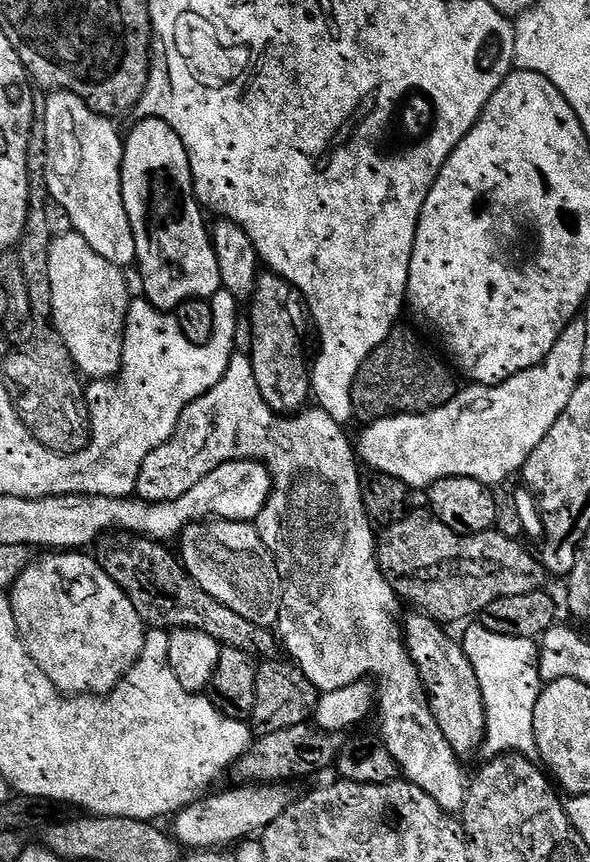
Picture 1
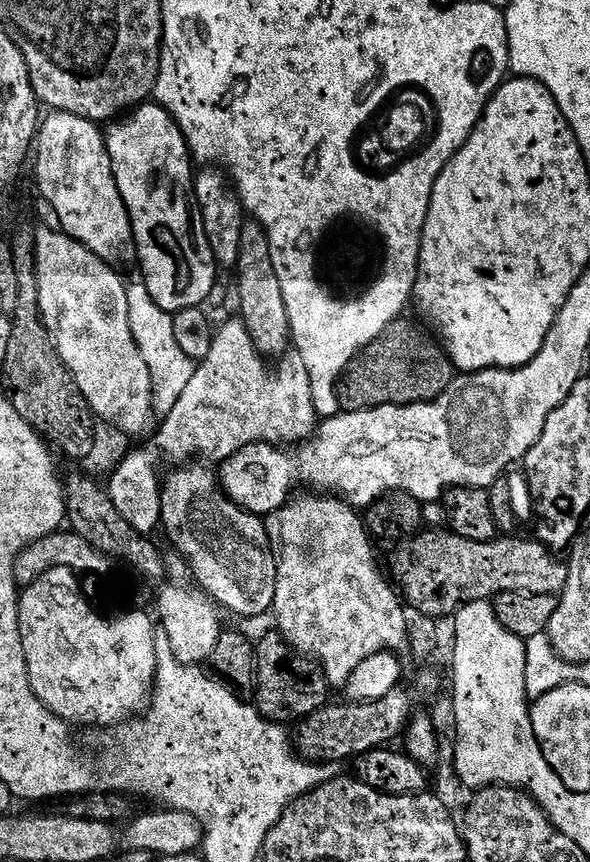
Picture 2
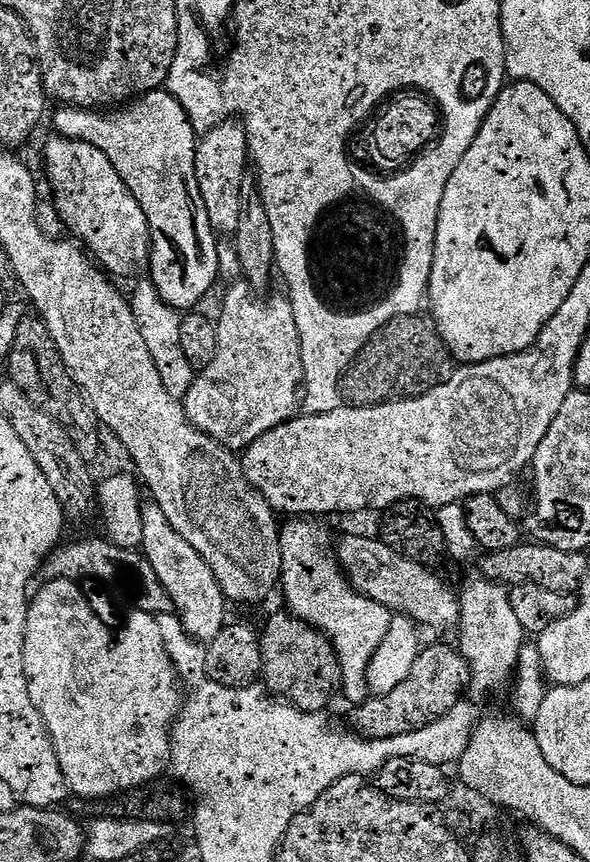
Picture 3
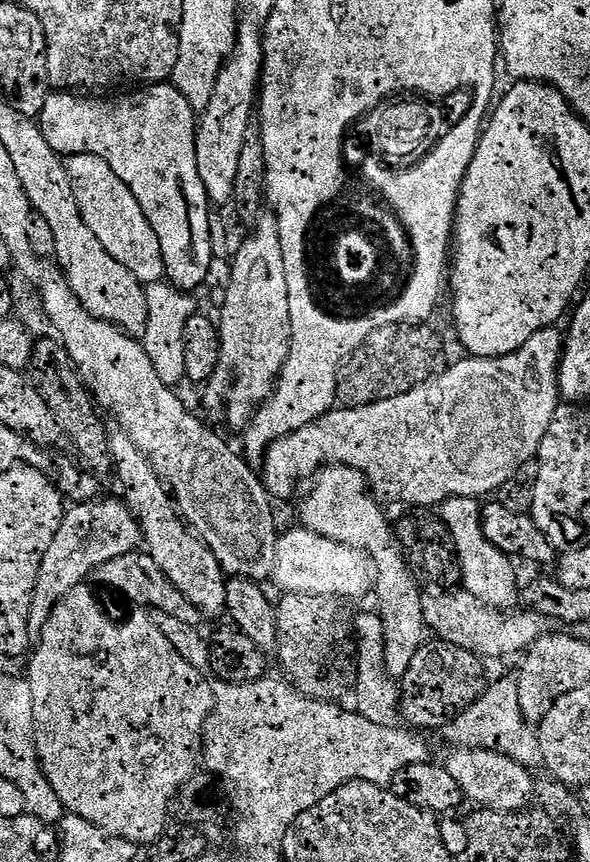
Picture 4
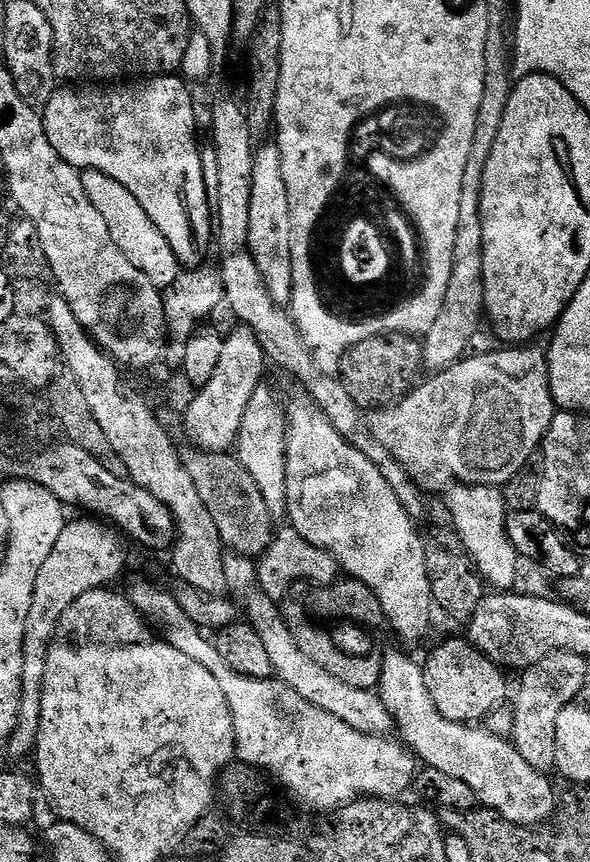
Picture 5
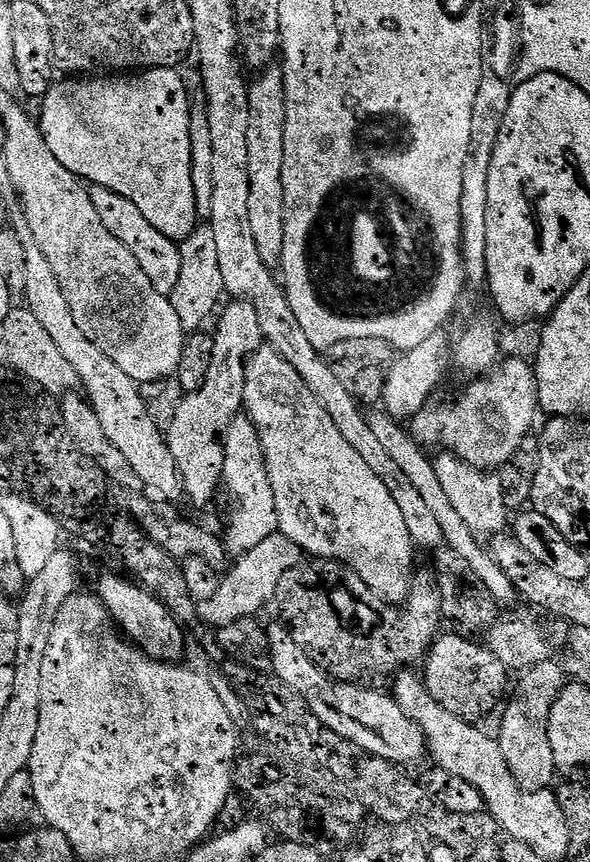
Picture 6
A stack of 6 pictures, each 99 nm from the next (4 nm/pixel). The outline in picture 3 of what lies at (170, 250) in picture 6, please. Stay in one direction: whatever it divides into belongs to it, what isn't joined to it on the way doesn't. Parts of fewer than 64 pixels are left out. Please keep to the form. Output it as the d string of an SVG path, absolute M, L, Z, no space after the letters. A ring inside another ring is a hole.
M52 134L44 144L44 168L56 191L54 203L63 227L73 232L71 235L95 257L99 267L124 280L143 277L149 271L148 260L152 256L146 214L142 214L142 206L138 206L134 194L130 194L110 158L90 142Z

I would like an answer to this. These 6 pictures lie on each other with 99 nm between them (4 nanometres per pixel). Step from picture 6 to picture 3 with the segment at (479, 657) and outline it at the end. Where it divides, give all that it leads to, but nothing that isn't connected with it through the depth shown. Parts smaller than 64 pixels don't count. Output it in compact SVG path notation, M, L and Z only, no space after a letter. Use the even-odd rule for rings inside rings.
M436 644L433 648L421 647L409 677L390 694L373 695L368 698L370 700L365 699L361 708L353 710L351 727L370 740L385 740L416 732L419 728L433 724L438 717L461 703L460 691L467 689L469 684L468 662L455 647L447 648L444 644Z

